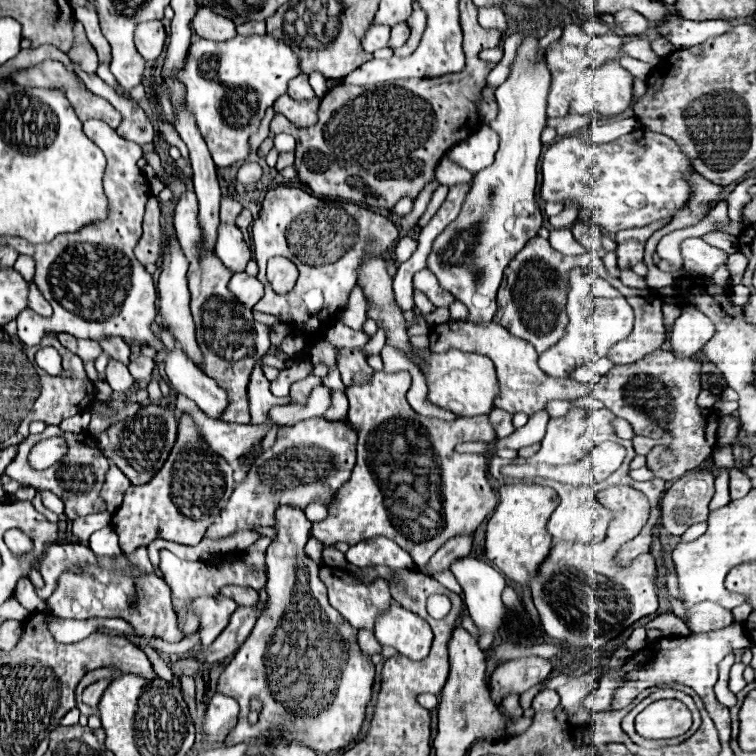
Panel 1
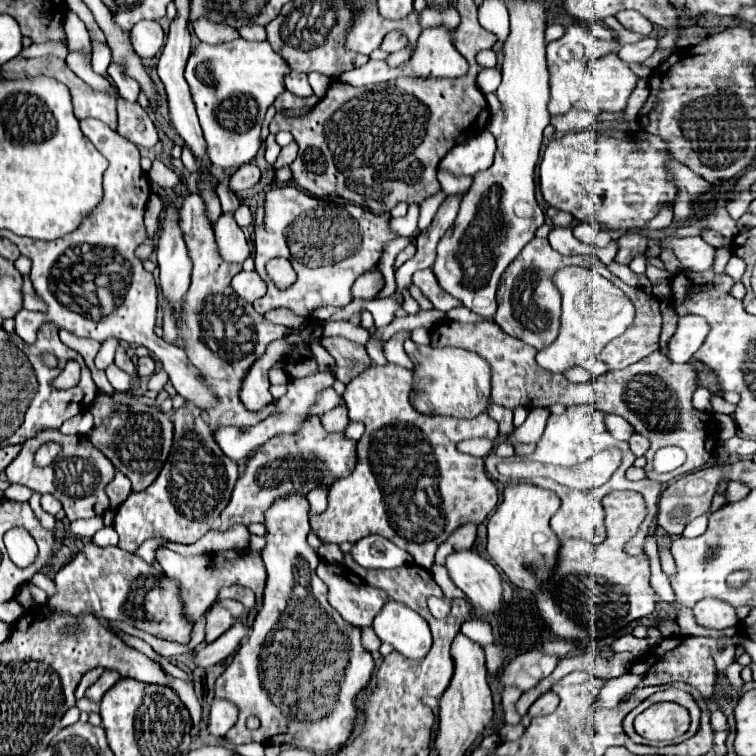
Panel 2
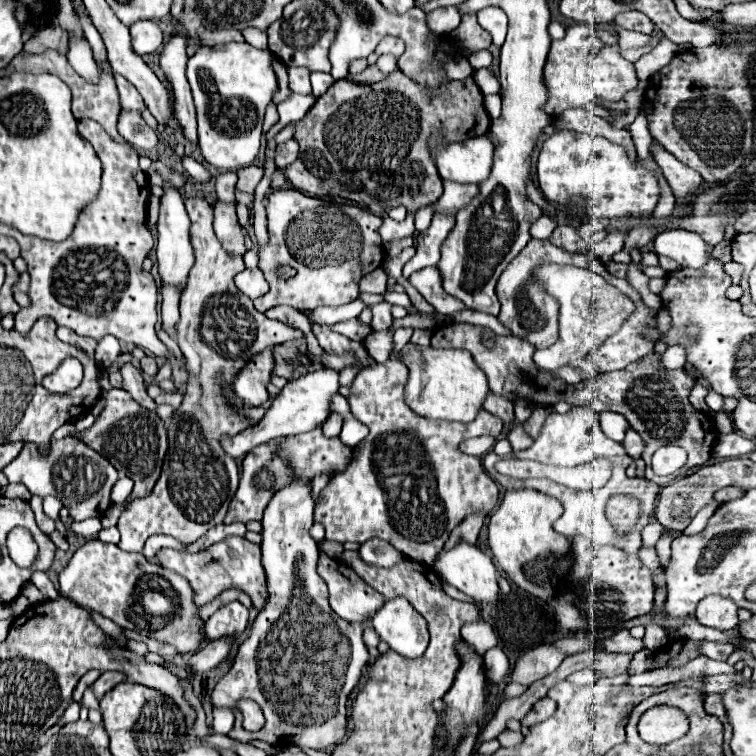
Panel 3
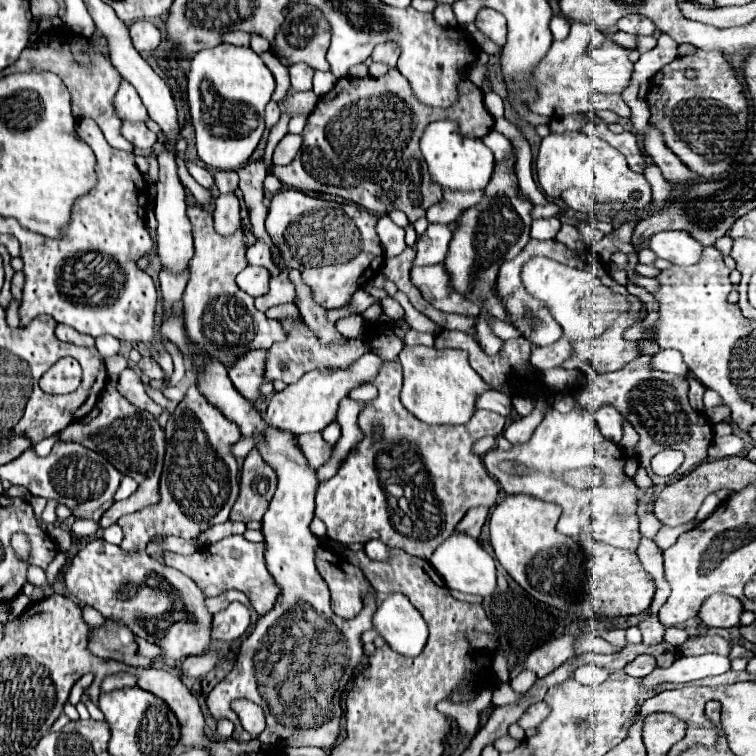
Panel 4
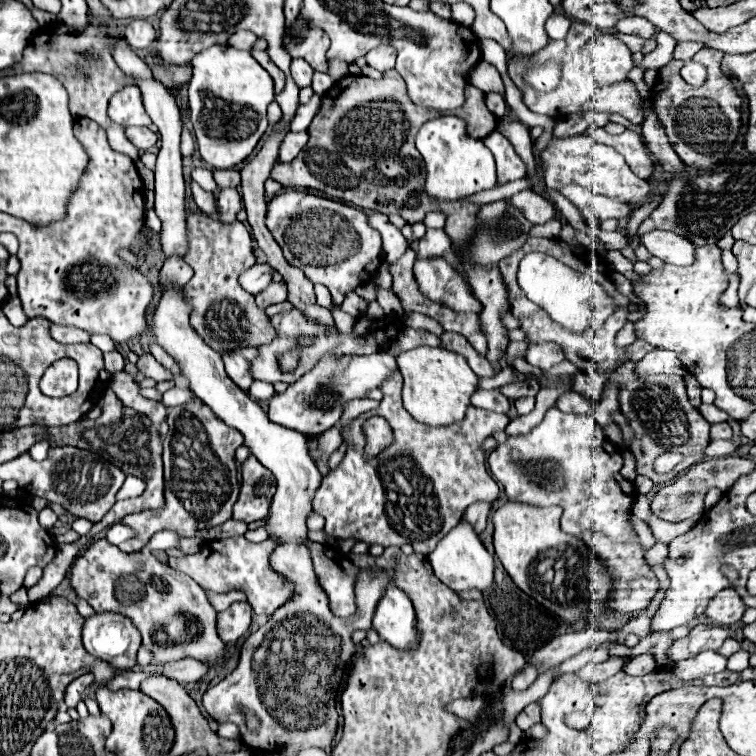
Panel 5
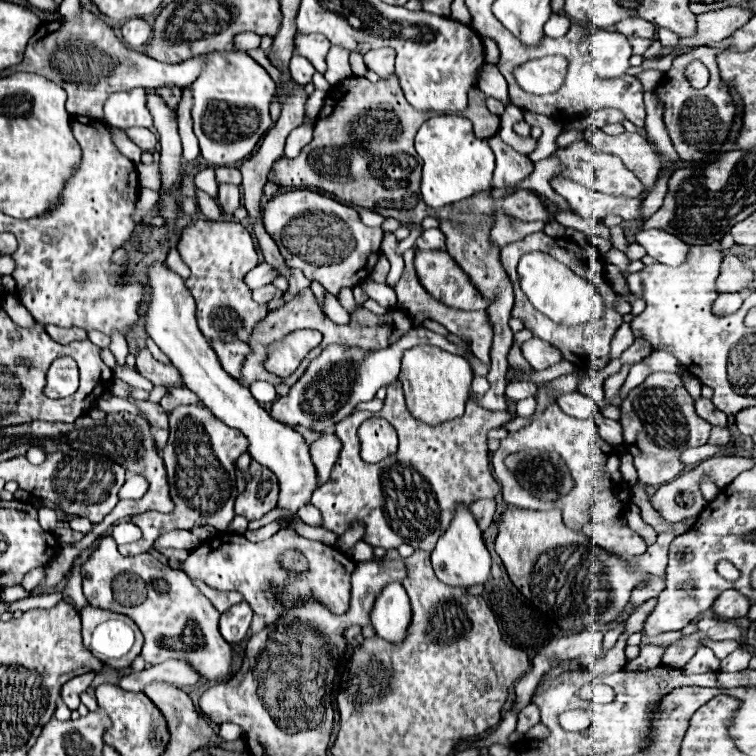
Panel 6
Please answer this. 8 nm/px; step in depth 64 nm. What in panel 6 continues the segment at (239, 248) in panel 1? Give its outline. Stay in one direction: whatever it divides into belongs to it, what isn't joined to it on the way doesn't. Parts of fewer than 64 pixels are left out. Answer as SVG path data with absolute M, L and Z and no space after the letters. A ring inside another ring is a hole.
M220 186L218 204L224 214L234 214L240 208L240 188L238 186Z

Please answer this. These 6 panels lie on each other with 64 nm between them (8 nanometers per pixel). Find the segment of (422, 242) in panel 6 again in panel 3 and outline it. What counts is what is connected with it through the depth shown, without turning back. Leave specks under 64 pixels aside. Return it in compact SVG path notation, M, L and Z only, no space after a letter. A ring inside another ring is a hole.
M434 214L430 228L420 232L416 238L416 256L410 258L410 262L404 266L402 270L404 278L410 278L410 274L420 268L438 264L440 246L446 240L452 226L454 226L454 214Z

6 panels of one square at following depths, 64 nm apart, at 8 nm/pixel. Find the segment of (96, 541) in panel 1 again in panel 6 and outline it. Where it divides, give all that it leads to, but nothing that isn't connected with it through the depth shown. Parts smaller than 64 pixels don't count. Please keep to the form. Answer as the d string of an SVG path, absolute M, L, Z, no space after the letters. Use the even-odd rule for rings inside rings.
M122 522L122 524L116 524L112 528L110 536L114 538L116 544L130 544L130 542L136 542L142 536L142 532L138 526L134 526L130 522Z

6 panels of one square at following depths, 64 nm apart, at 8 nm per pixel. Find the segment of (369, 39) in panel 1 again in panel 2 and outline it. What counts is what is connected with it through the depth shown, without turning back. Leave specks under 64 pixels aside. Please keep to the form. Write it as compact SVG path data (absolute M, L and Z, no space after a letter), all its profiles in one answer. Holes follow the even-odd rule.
M366 6L358 16L354 16L352 28L346 38L346 46L360 54L370 54L372 50L380 48L384 36L392 30L402 30L408 36L410 44L414 44L414 36L418 38L420 34L420 26L414 14L418 12L412 12L406 20L400 22L386 22L378 16L378 8Z

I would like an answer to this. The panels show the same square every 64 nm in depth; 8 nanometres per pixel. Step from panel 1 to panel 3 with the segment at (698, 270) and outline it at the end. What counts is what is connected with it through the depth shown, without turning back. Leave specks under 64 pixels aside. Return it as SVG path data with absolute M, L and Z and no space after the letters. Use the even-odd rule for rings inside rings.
M668 230L654 238L654 250L660 256L676 260L684 268L702 268L708 264L710 246L688 230Z

